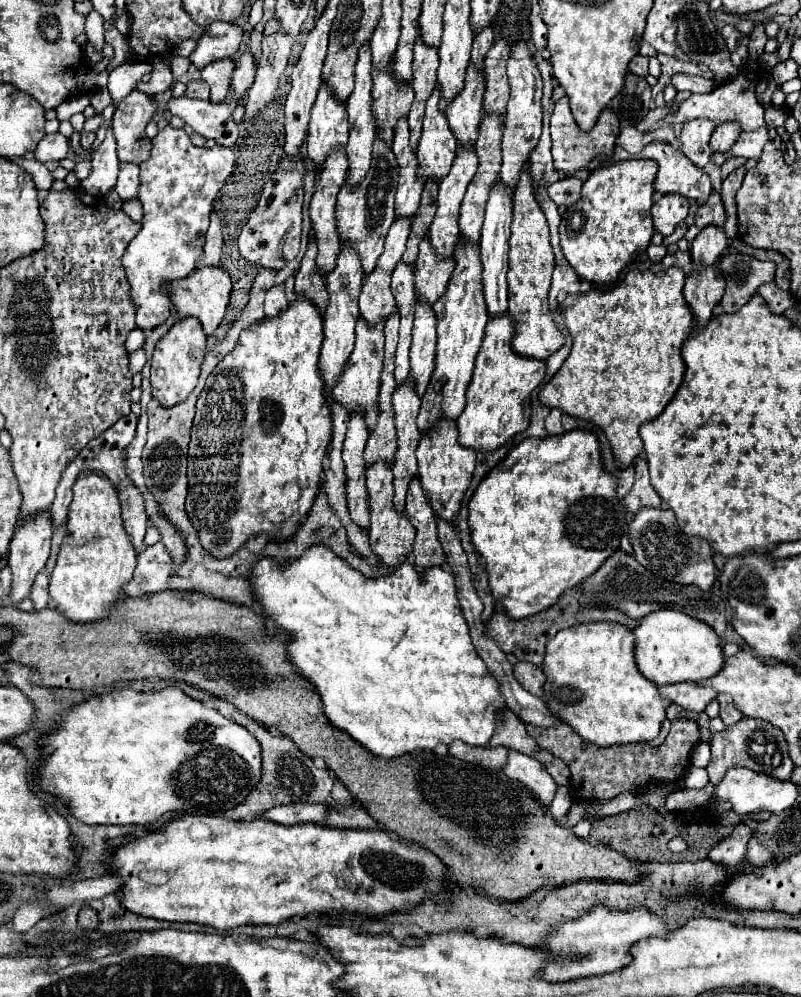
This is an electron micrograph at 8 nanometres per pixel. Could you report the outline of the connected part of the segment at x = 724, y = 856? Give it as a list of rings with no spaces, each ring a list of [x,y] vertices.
[[[743,823],[735,825],[733,833],[711,849],[709,859],[719,865],[727,865],[727,869],[739,869],[739,865],[743,865],[745,861],[749,837],[751,837],[751,829],[747,825]]]

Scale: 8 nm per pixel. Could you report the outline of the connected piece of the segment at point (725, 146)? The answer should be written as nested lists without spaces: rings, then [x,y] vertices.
[[[727,121],[727,123],[719,125],[719,127],[715,127],[713,137],[711,137],[711,141],[709,141],[711,149],[713,149],[713,151],[719,151],[719,153],[729,151],[731,145],[739,139],[741,131],[743,131],[743,129],[741,129],[741,125],[737,125],[737,121]]]

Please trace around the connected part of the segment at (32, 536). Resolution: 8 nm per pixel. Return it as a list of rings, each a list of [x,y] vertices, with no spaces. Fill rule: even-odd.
[[[47,513],[33,517],[17,529],[11,545],[9,545],[9,569],[13,573],[13,587],[9,593],[9,603],[17,605],[25,597],[29,597],[35,575],[45,567],[51,547],[51,519]]]

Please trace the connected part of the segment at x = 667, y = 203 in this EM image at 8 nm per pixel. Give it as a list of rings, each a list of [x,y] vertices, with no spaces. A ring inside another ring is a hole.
[[[663,195],[659,201],[653,203],[651,215],[655,223],[655,231],[663,237],[669,237],[675,227],[687,217],[689,213],[689,199],[679,195]]]

